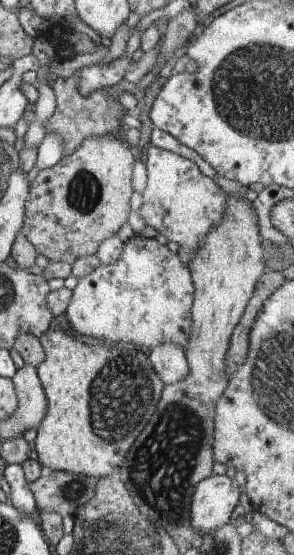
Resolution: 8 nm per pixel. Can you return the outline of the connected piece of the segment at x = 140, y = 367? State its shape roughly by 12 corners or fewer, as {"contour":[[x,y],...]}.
{"contour":[[39,340],[52,471],[118,472],[165,384],[134,343]]}

